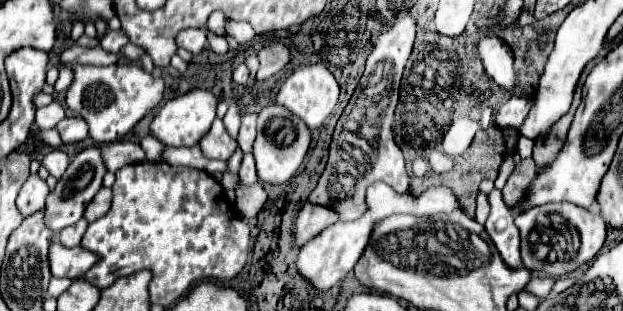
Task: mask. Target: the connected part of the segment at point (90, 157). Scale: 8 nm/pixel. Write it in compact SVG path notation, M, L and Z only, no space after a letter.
M86 148L86 150L82 150L72 160L72 164L66 170L66 174L58 180L56 188L48 194L46 208L44 208L44 224L52 232L60 232L62 228L76 224L82 218L82 214L84 214L86 206L90 204L90 200L94 198L94 194L100 190L104 174L106 174L106 166L104 166L104 162L100 158L100 148Z

